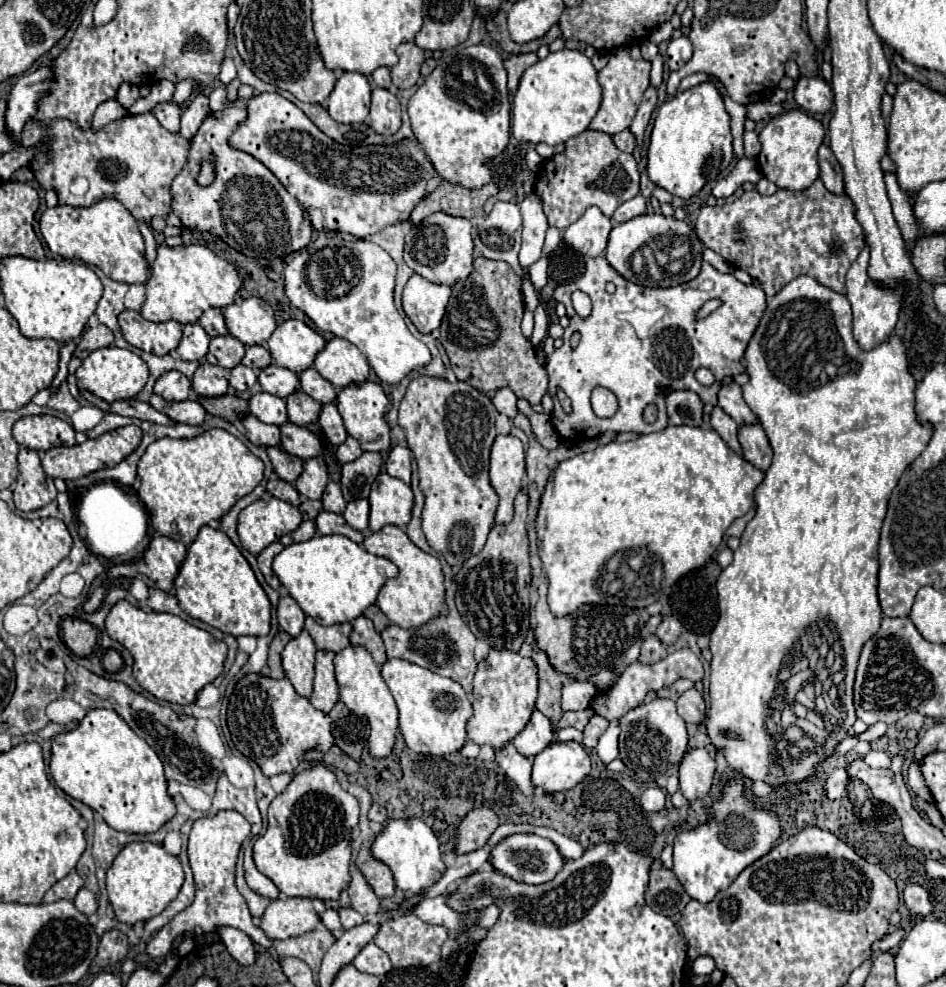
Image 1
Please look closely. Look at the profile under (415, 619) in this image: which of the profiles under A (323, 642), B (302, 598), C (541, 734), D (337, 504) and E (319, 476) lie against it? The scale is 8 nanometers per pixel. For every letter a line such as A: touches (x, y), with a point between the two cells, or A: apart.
A: apart
B: touches (385, 558)
C: apart
D: apart
E: apart

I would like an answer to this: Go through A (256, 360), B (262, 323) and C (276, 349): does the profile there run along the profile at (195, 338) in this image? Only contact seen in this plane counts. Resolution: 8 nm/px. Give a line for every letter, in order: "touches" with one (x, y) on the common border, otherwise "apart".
A: apart
B: apart
C: apart

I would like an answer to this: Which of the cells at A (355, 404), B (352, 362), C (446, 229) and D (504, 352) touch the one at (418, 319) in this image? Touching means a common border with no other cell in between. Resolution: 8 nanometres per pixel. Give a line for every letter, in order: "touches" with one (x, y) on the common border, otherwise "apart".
A: apart
B: apart
C: touches (430, 280)
D: touches (445, 307)

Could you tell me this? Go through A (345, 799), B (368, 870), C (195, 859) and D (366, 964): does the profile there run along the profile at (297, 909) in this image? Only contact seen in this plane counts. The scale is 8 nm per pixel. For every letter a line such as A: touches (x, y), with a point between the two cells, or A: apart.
A: touches (296, 896)
B: apart
C: touches (264, 932)
D: apart

